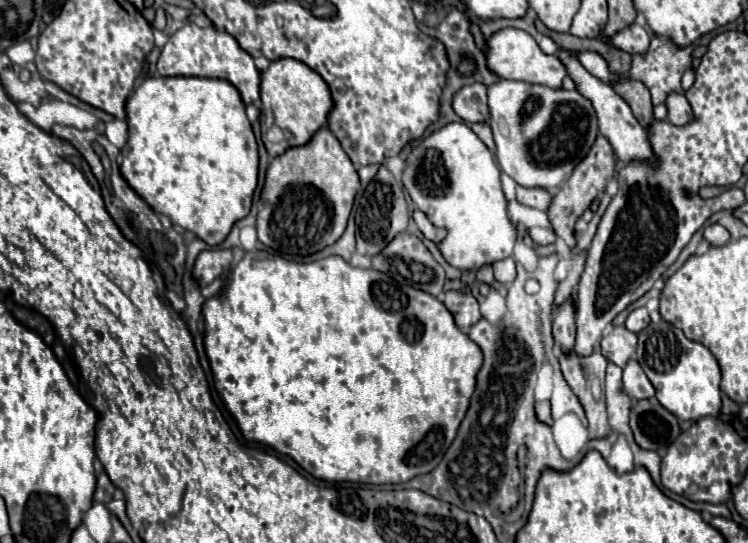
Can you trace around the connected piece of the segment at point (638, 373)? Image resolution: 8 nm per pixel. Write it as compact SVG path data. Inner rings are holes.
M634 358L624 368L624 392L634 400L644 400L644 398L652 400L654 398L654 386L650 384L644 370L640 368L640 364Z

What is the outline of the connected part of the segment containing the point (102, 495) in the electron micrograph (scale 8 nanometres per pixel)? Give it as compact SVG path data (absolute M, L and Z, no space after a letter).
M106 472L98 474L98 478L96 478L96 490L94 490L94 500L102 502L102 504L108 504L112 500L112 494L114 494L114 484L110 482L108 474Z

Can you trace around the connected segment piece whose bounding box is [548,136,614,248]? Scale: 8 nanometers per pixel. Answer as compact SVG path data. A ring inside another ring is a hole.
M598 136L596 142L594 142L594 146L590 148L588 156L574 168L572 176L552 196L552 202L550 202L550 208L548 208L548 220L552 224L554 234L560 236L570 248L574 248L574 244L576 244L576 240L572 236L576 218L580 218L582 212L586 208L590 208L590 204L596 198L598 190L606 188L606 182L612 178L612 172L614 172L614 152L612 152L612 146L610 146L610 142L604 136Z

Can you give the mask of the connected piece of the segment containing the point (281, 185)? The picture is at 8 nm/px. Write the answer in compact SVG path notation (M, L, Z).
M322 126L308 144L288 148L270 160L260 194L264 204L256 222L258 240L288 260L300 260L334 244L346 230L358 188L354 164L328 126Z

